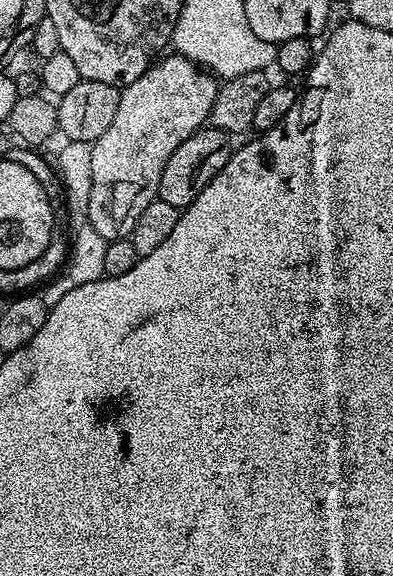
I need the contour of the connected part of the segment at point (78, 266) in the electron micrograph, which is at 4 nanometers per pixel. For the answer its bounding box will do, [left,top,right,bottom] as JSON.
[41,140,109,306]

